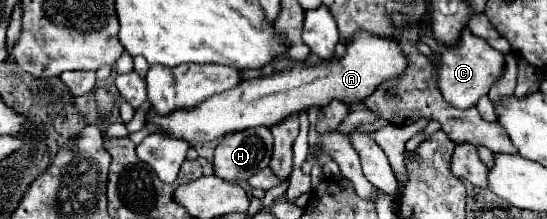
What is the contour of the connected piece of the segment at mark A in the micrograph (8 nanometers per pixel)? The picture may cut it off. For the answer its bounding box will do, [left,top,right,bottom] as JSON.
[147,32,405,144]

